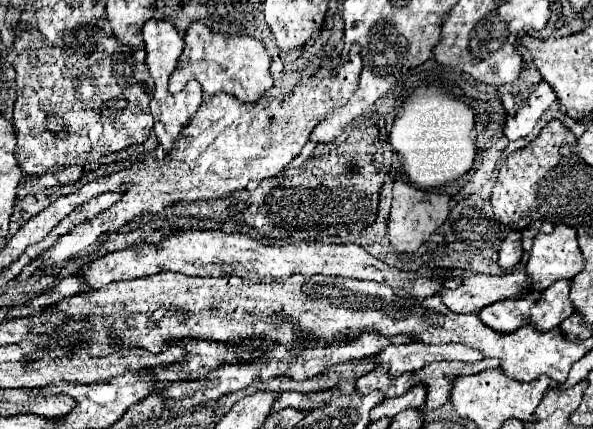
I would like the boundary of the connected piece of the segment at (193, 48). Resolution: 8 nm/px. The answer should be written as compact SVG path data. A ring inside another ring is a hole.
M196 20L188 26L184 36L184 50L178 58L178 66L170 76L170 90L180 92L190 78L202 84L204 94L212 96L220 90L234 94L242 102L256 102L272 86L272 76L268 72L270 56L262 40L254 36L228 36L212 32L204 22Z

